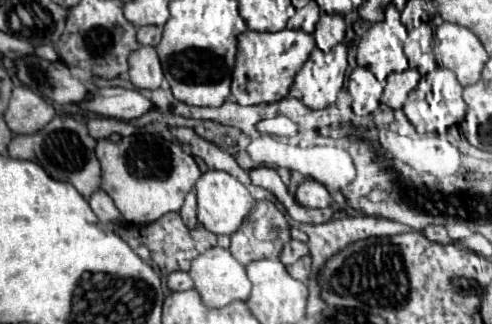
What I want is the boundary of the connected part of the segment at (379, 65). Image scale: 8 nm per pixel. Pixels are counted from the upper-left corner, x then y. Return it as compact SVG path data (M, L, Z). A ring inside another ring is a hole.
M385 21L375 23L359 41L357 63L367 67L379 79L379 83L385 83L389 73L407 69L403 41Z

